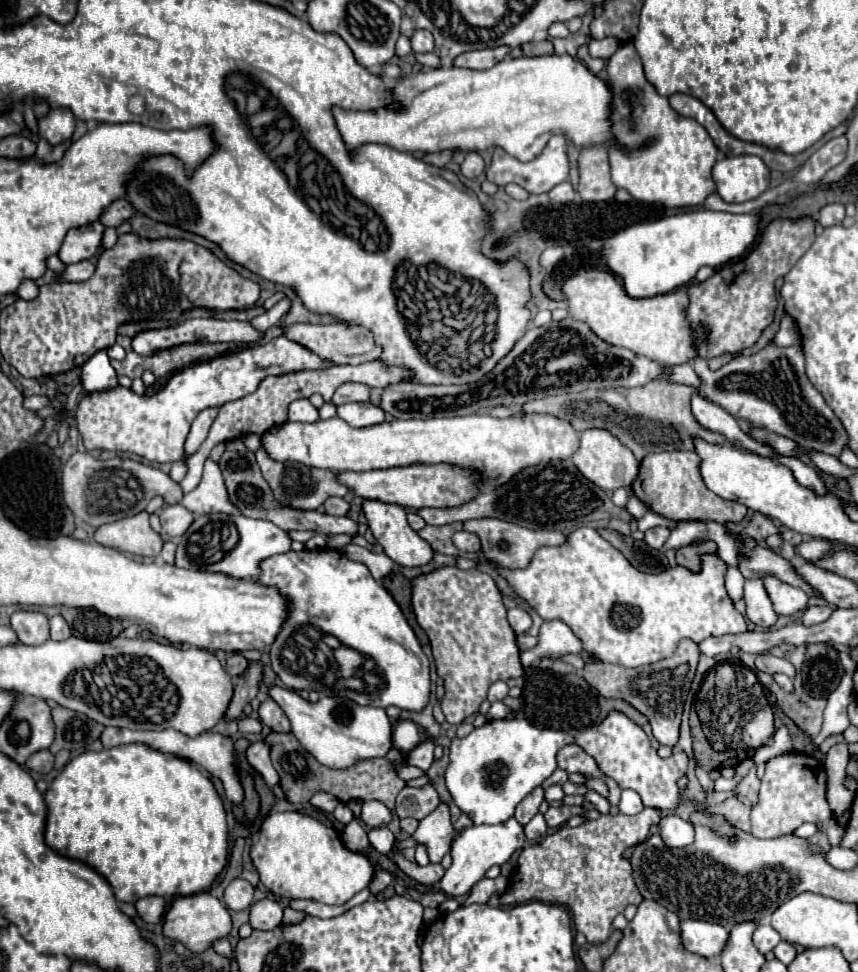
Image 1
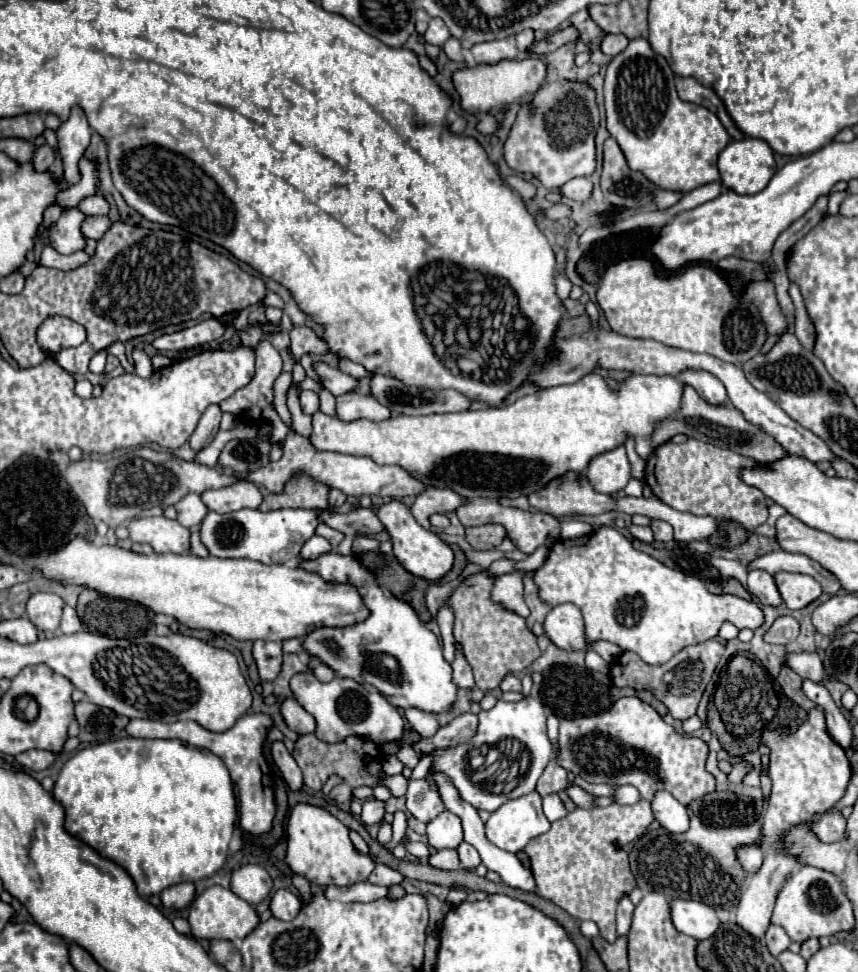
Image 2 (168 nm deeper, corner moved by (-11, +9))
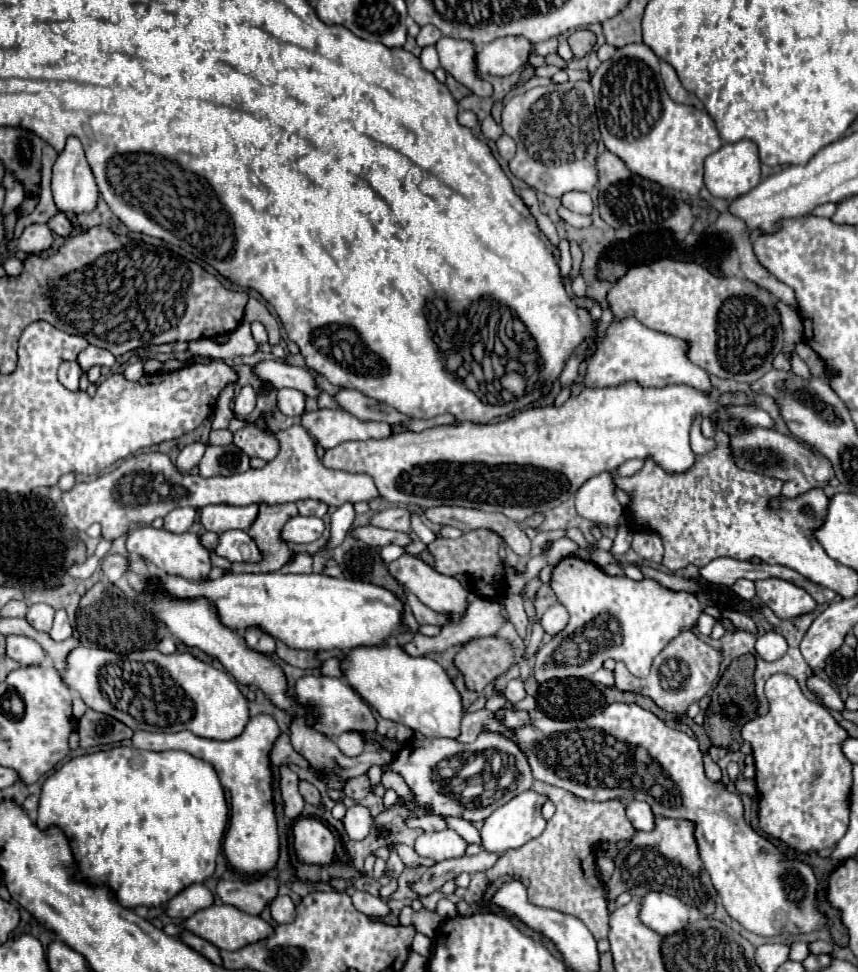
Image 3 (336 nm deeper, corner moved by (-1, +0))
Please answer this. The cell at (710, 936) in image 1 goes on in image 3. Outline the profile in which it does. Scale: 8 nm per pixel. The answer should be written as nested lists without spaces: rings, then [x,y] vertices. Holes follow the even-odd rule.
[[[647,893],[641,899],[641,921],[659,935],[675,935],[689,923],[689,909],[673,895]]]

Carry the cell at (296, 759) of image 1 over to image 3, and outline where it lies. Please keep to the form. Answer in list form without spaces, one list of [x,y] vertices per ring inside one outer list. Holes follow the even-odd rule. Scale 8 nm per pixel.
[[[307,781],[299,783],[299,793],[303,795],[303,799],[307,803],[317,803],[319,801],[319,791],[315,791],[315,787],[311,783],[307,783]]]

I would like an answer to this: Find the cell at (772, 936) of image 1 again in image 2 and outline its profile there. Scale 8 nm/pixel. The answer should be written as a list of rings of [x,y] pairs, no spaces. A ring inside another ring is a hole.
[[[769,926],[765,932],[765,944],[773,956],[779,956],[781,952],[789,948],[791,938],[787,936],[787,932],[781,926]]]

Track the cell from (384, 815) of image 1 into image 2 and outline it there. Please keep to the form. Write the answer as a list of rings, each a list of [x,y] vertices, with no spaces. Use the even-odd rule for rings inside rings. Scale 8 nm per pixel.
[[[369,798],[363,804],[363,812],[361,812],[361,822],[365,826],[373,826],[373,824],[381,824],[383,822],[383,814],[385,814],[385,804],[377,798]]]

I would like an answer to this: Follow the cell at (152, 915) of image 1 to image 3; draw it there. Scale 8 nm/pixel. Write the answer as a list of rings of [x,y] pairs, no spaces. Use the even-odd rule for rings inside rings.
[[[189,885],[181,893],[177,893],[171,901],[167,901],[165,915],[173,919],[187,919],[195,911],[205,909],[213,903],[213,895],[205,885]]]

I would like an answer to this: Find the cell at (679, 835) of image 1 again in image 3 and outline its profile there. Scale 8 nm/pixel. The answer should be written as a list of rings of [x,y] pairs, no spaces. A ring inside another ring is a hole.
[[[631,801],[627,805],[627,817],[637,831],[653,831],[655,829],[655,813],[645,801]]]

